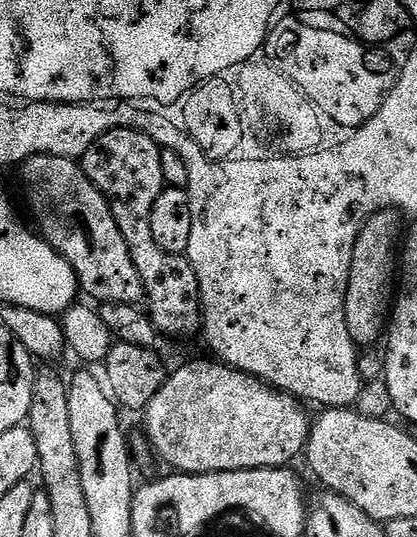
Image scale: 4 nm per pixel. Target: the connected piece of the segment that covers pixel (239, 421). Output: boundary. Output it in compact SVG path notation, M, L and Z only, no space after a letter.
M196 360L186 362L180 368L175 369L165 379L164 385L160 387L160 393L148 403L146 415L148 415L148 440L152 443L152 448L169 464L169 469L177 471L185 471L186 466L186 448L194 449L192 458L196 461L195 466L199 471L222 473L224 471L242 471L244 468L283 468L291 465L296 455L305 451L308 442L308 433L310 431L309 417L304 417L304 412L299 403L288 394L281 394L279 391L273 390L269 385L259 381L254 376L249 376L247 372L240 372L237 368L229 368L223 362L215 362L211 364L208 360Z

